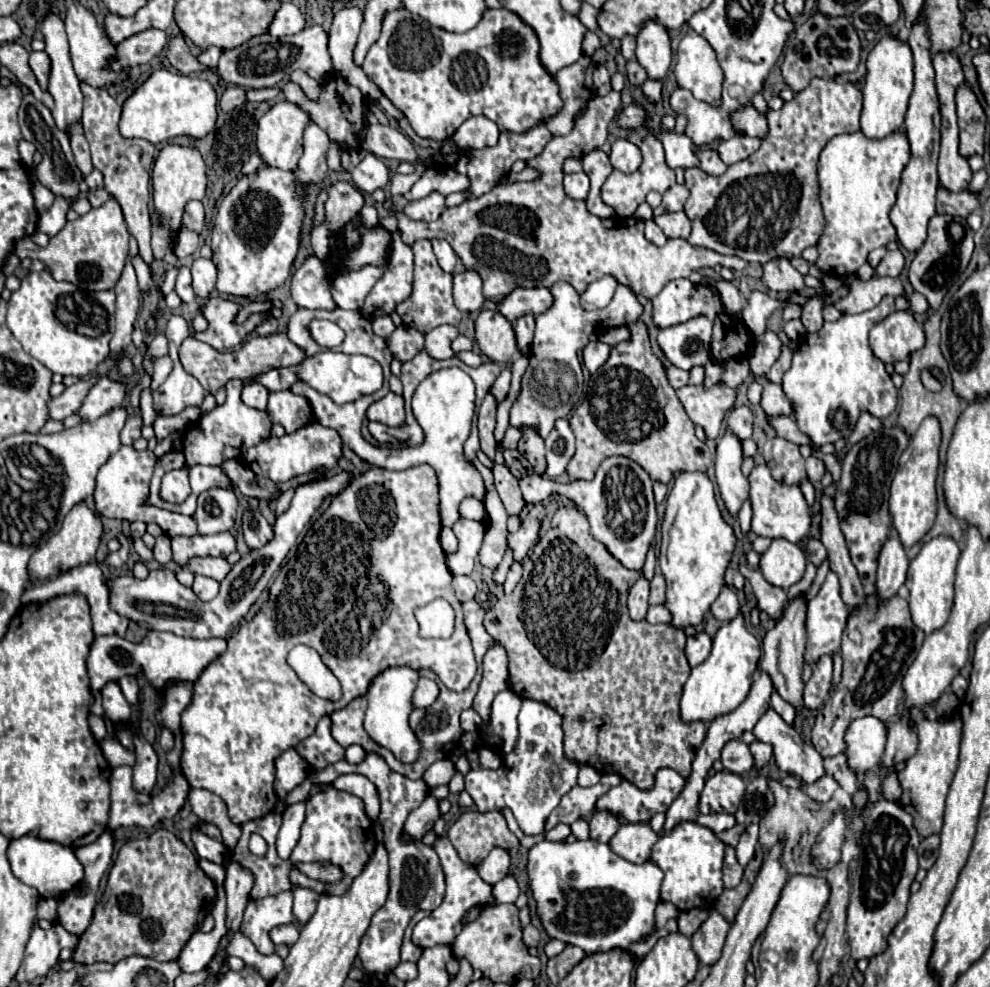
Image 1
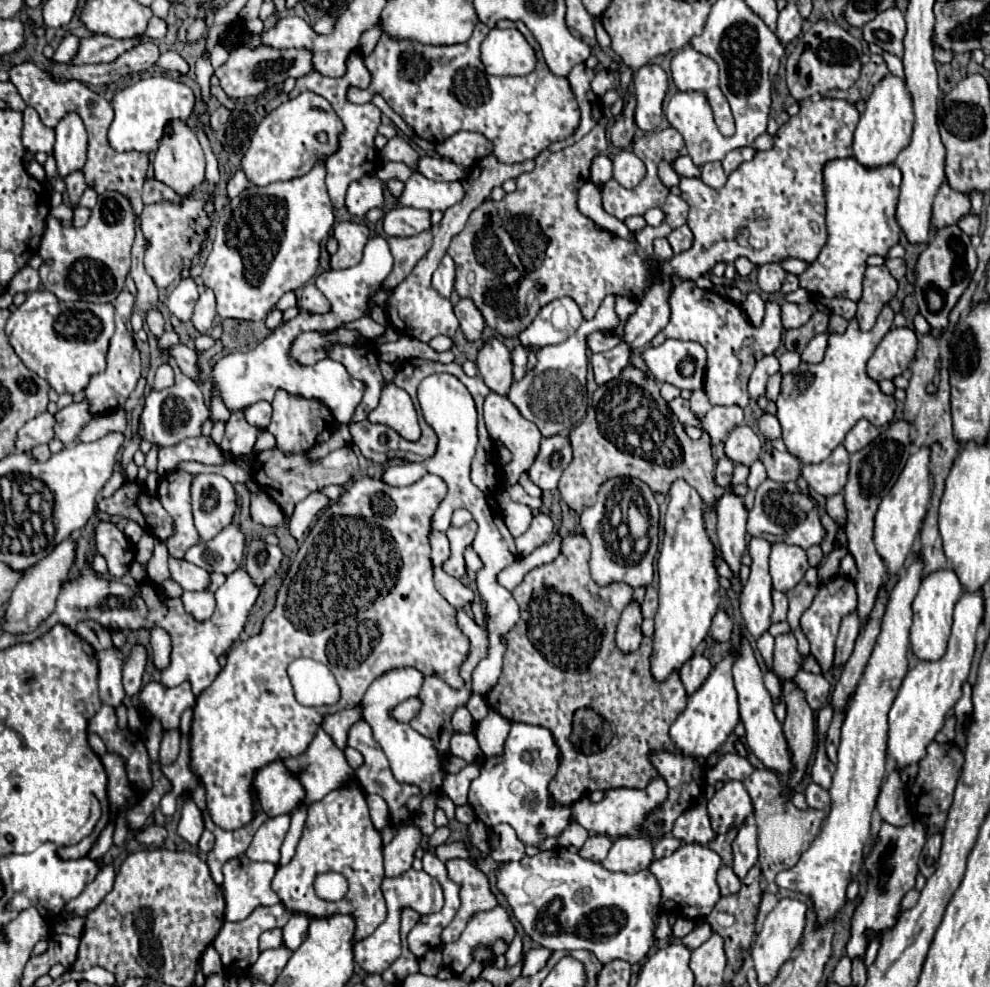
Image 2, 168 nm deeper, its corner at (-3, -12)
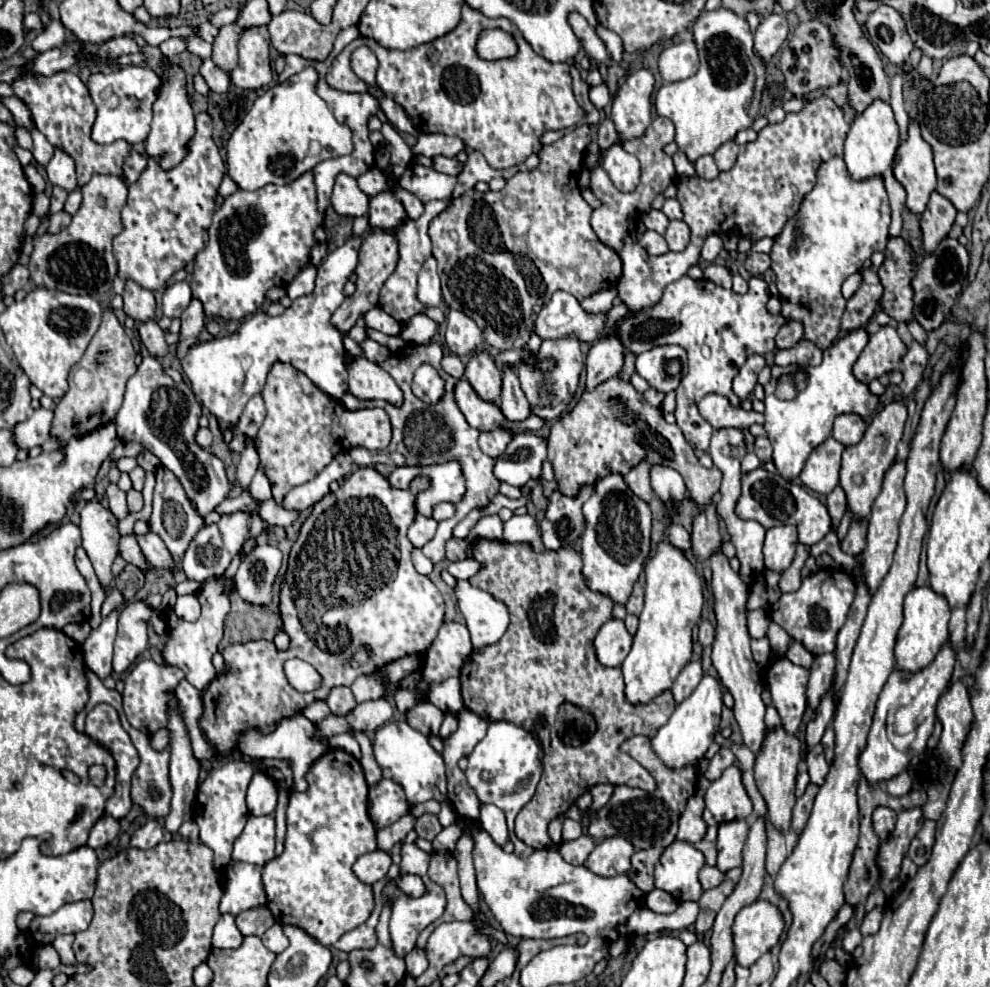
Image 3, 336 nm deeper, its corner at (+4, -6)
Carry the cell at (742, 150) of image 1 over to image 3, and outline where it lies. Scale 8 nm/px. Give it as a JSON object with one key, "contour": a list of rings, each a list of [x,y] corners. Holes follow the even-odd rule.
{"contour":[[[728,141],[728,143],[724,143],[724,145],[720,145],[716,149],[714,161],[716,161],[716,165],[718,165],[720,171],[728,171],[734,165],[736,155],[738,155],[738,145],[734,141]]]}

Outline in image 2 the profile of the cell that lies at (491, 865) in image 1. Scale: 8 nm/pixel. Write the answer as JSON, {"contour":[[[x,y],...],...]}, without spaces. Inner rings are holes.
{"contour":[[[449,859],[445,865],[449,879],[461,887],[461,907],[455,919],[441,933],[441,943],[451,943],[459,939],[459,933],[465,929],[465,925],[475,913],[491,911],[493,907],[497,907],[497,899],[491,893],[489,881],[483,875],[483,871],[473,867],[467,859]]]}

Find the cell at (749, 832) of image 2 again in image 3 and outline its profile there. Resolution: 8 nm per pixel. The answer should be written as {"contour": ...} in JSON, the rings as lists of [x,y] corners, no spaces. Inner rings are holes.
{"contour":[[[728,821],[718,827],[718,869],[726,873],[728,869],[740,867],[744,839],[748,835],[746,821]]]}

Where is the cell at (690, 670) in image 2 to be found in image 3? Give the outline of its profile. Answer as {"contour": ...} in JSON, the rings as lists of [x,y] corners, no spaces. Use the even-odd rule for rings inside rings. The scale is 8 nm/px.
{"contour":[[[690,661],[680,673],[678,673],[678,677],[674,679],[674,683],[672,683],[672,693],[674,693],[674,699],[676,699],[676,703],[680,703],[680,701],[684,701],[694,689],[696,689],[696,685],[700,683],[700,679],[702,679],[702,665],[700,665],[700,661]]]}

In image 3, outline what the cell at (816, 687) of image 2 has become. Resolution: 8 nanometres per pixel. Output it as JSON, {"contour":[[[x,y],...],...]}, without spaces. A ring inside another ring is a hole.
{"contour":[[[786,657],[774,659],[766,669],[766,685],[772,693],[772,705],[782,717],[784,729],[796,733],[806,711],[808,669],[794,665]]]}

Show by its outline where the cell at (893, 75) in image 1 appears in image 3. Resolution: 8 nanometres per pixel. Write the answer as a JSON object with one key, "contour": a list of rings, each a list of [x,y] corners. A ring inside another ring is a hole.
{"contour":[[[876,99],[876,103],[868,105],[860,115],[854,117],[844,143],[844,161],[848,165],[852,179],[862,181],[874,175],[882,175],[892,165],[898,145],[900,145],[900,129],[894,119],[894,111],[890,103]]]}

